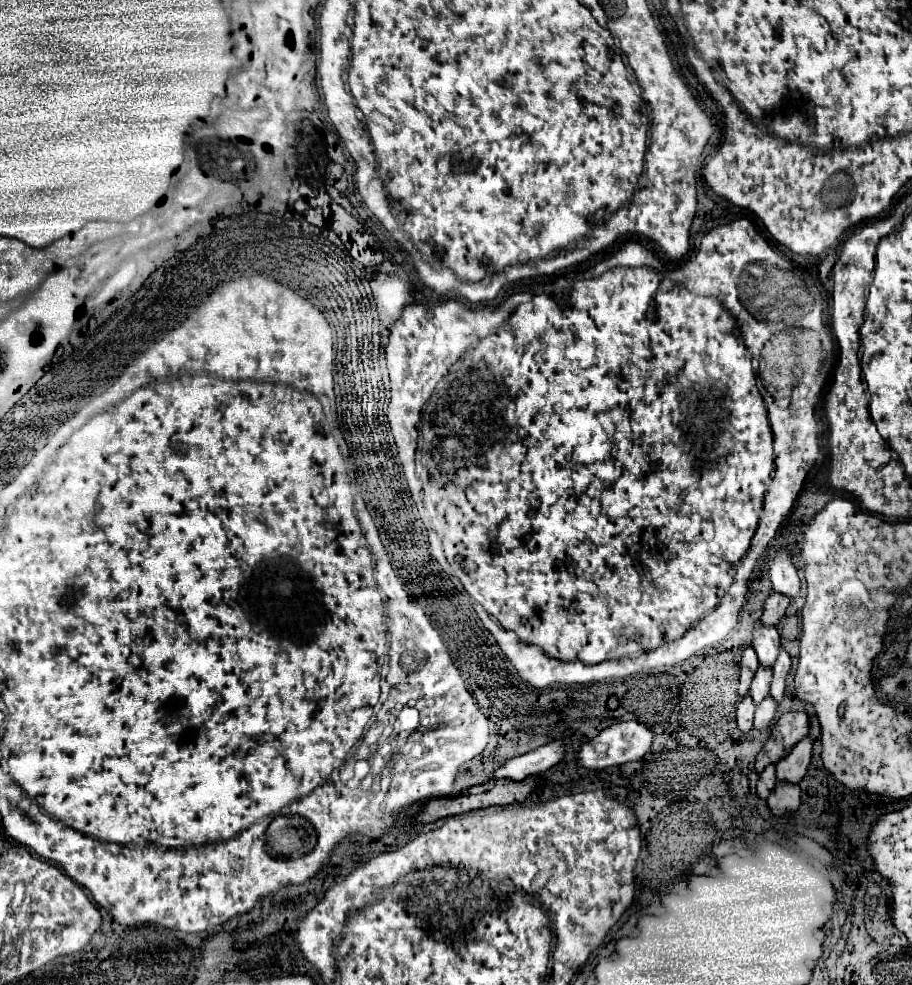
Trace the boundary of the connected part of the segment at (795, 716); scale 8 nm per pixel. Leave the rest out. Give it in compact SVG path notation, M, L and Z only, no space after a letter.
M790 711L780 717L780 721L772 727L772 737L764 745L764 749L756 757L756 771L764 771L766 765L778 763L792 751L798 739L808 735L808 715L804 711Z

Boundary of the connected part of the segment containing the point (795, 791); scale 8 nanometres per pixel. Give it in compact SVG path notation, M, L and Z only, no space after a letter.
M778 783L774 793L768 797L768 807L776 817L796 813L800 807L800 787L792 783Z

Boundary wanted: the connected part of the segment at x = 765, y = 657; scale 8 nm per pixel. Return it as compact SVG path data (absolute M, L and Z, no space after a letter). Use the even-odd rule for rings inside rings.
M758 623L758 631L754 635L752 647L760 659L760 665L772 669L772 663L776 663L776 655L780 651L780 635L776 627L764 627Z

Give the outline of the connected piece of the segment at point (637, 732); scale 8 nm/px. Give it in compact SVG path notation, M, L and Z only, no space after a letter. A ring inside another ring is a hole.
M622 721L604 729L580 749L578 763L586 769L604 769L642 759L652 745L654 733L638 721Z

